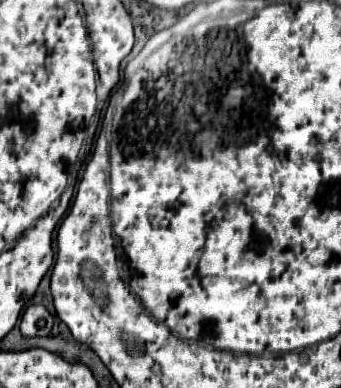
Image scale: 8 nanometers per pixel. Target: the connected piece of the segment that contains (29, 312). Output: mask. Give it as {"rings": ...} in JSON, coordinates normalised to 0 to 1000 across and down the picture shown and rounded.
{"rings":[[[88,784],[59,825],[59,856],[70,866],[141,866],[152,851],[152,814],[123,784]]]}

